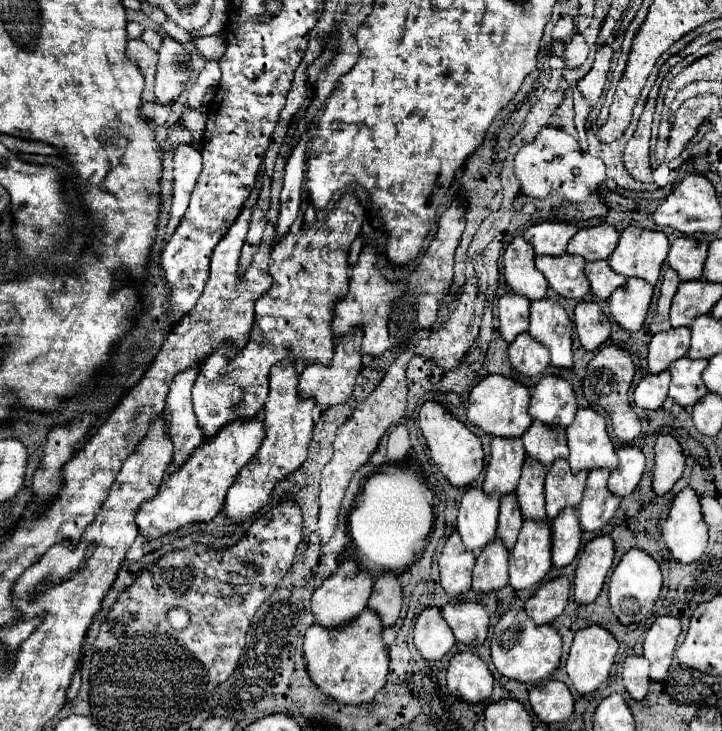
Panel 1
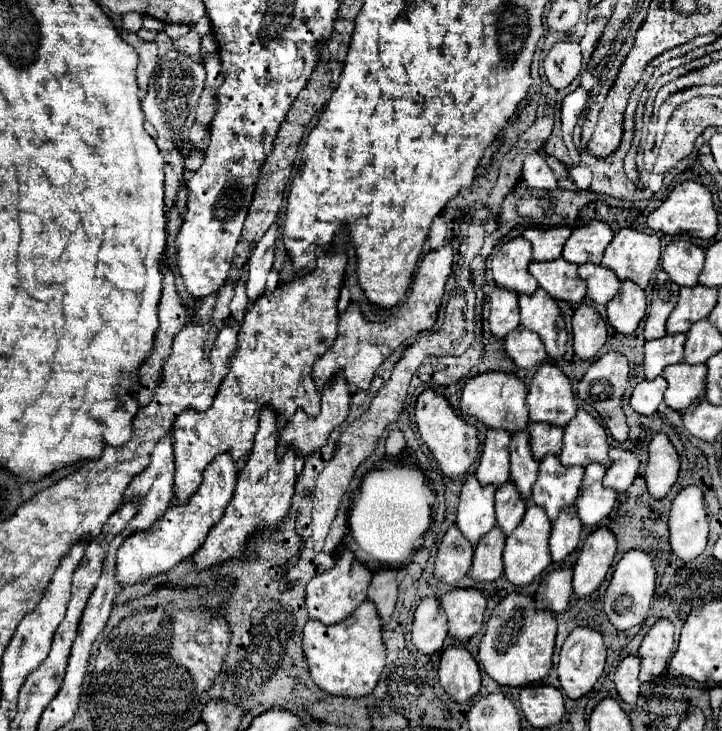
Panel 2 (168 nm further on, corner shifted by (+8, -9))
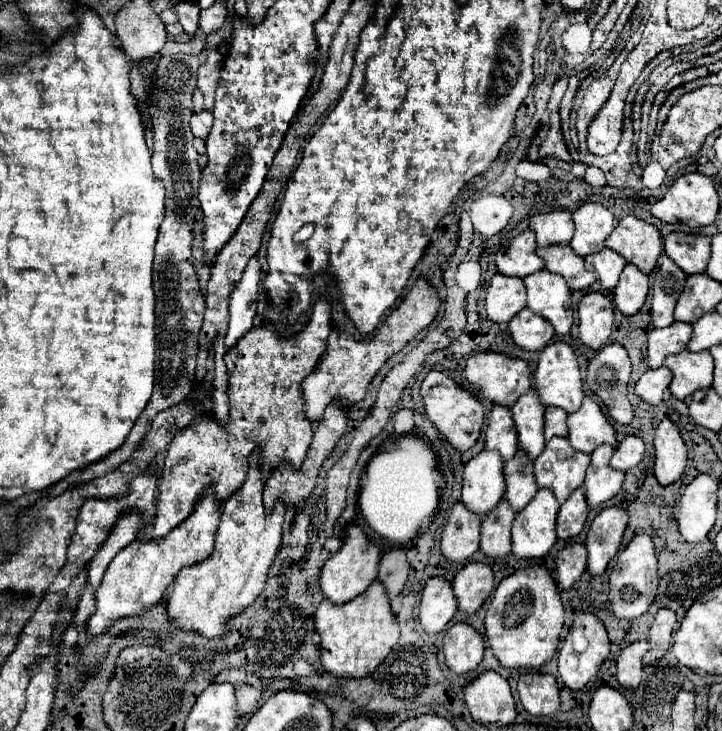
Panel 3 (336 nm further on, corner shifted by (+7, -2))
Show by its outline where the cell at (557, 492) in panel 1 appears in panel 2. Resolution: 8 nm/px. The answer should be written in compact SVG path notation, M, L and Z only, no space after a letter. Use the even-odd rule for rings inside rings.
M546 456L540 460L540 474L532 486L532 502L544 508L546 516L554 522L562 508L574 504L582 476L582 466L566 468L560 464L558 456Z

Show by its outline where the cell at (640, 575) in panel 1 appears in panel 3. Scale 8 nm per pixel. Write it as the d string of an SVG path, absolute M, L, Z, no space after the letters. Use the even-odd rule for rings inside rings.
M635 535L631 543L617 555L617 563L609 575L609 599L613 613L619 619L637 619L641 617L657 595L657 555L649 535Z

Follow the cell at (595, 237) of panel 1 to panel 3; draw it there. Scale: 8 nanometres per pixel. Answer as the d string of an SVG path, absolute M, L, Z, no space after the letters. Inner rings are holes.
M583 203L573 211L575 235L571 239L571 247L577 255L585 257L591 253L599 253L605 247L607 235L615 229L615 215L601 203Z

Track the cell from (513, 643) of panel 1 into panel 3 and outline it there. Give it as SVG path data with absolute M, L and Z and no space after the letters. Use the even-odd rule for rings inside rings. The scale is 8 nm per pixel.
M531 565L505 577L485 615L485 637L503 667L541 667L559 645L563 629L563 603L553 575L543 565Z

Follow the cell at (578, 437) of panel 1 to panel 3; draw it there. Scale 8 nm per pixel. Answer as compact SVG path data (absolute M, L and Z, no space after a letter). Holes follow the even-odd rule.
M585 397L581 409L569 415L567 425L569 425L567 439L571 441L573 449L577 449L577 451L591 453L593 449L597 449L603 443L617 447L613 425L605 419L599 403L593 401L591 397Z

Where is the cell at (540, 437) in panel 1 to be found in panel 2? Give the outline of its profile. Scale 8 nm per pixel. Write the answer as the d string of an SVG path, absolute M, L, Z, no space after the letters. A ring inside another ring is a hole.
M528 424L530 434L530 450L536 460L542 460L548 454L558 456L562 448L562 428L550 426L550 424Z

